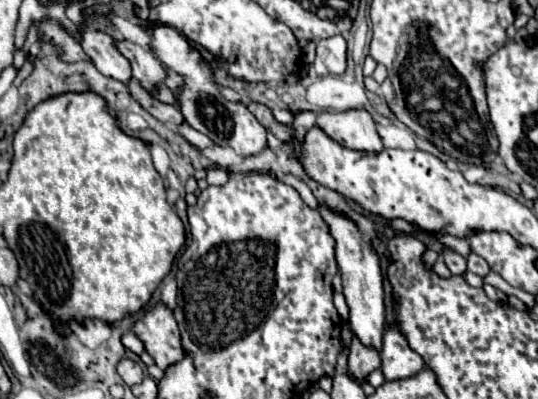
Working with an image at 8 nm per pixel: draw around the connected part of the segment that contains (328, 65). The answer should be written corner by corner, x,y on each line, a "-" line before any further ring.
333,36
327,40
319,40
315,72
319,76
325,74
343,74
347,68
347,44
343,36

